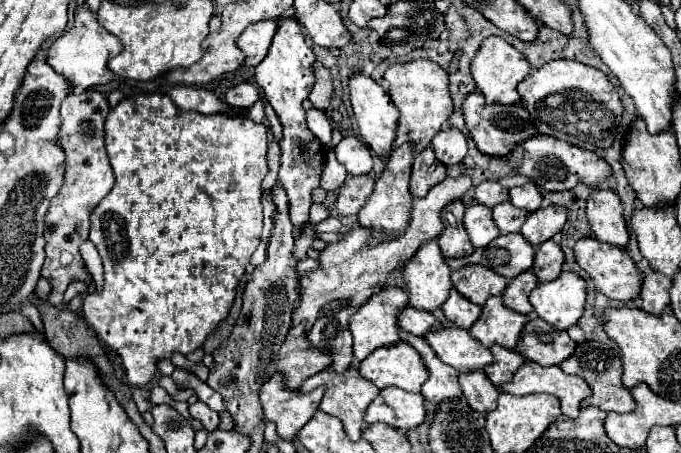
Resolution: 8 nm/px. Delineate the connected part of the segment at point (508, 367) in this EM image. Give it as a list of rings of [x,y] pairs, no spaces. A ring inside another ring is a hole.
[[[492,346],[490,352],[492,352],[492,356],[494,356],[494,364],[486,366],[484,372],[488,374],[488,378],[490,378],[490,382],[492,382],[494,386],[512,380],[514,372],[526,362],[524,356],[520,356],[520,354],[514,352],[514,350],[506,350],[506,348],[502,348],[502,346]]]

